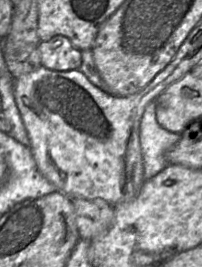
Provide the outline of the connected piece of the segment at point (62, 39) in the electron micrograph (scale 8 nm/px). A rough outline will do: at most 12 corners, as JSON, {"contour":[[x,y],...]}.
{"contour":[[63,35],[40,41],[41,65],[79,69],[81,51]]}

